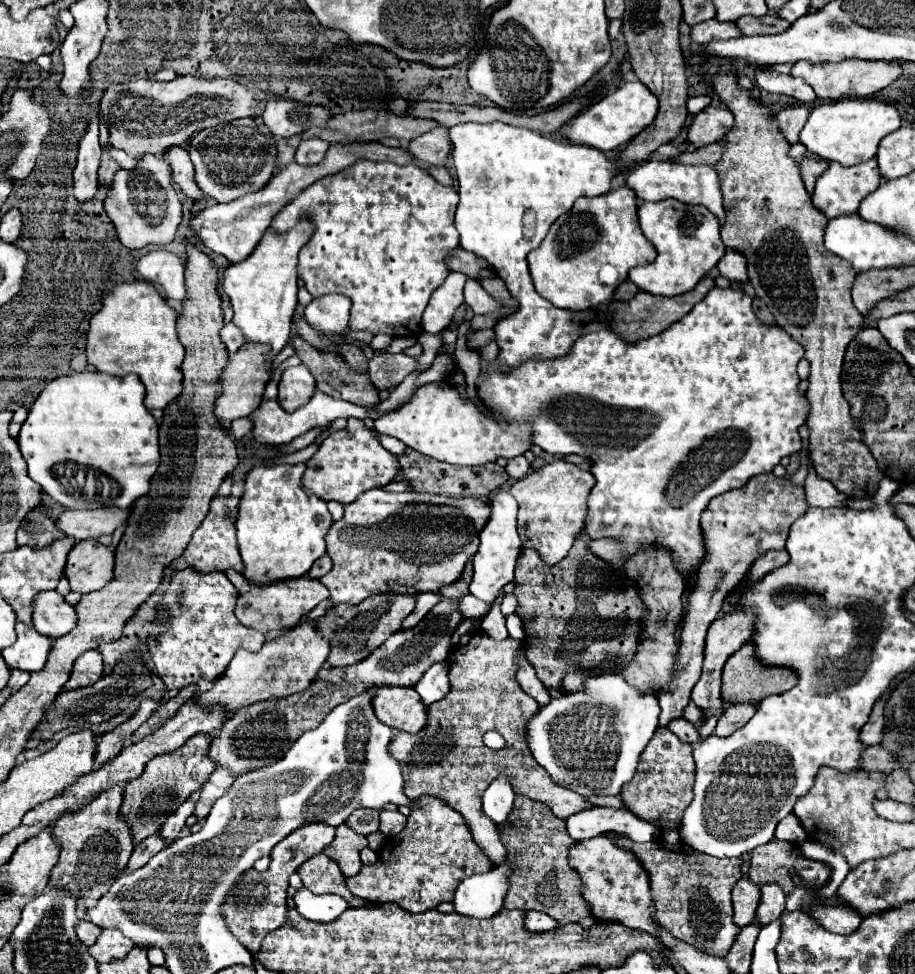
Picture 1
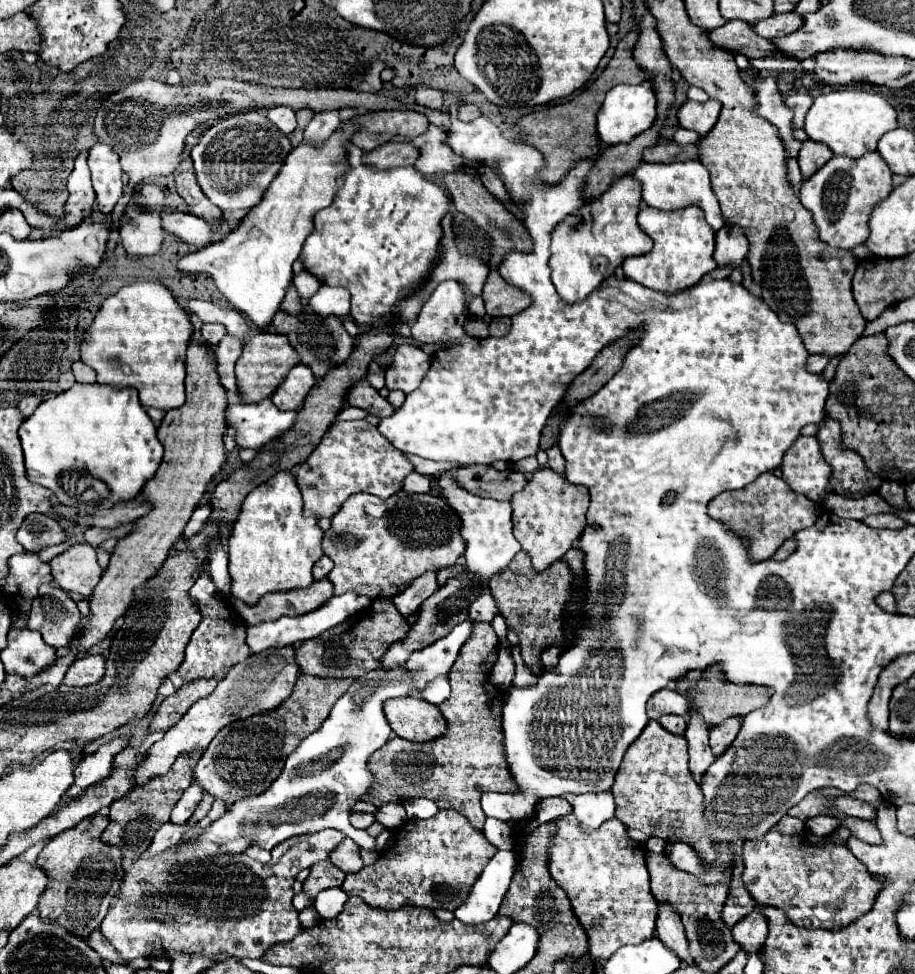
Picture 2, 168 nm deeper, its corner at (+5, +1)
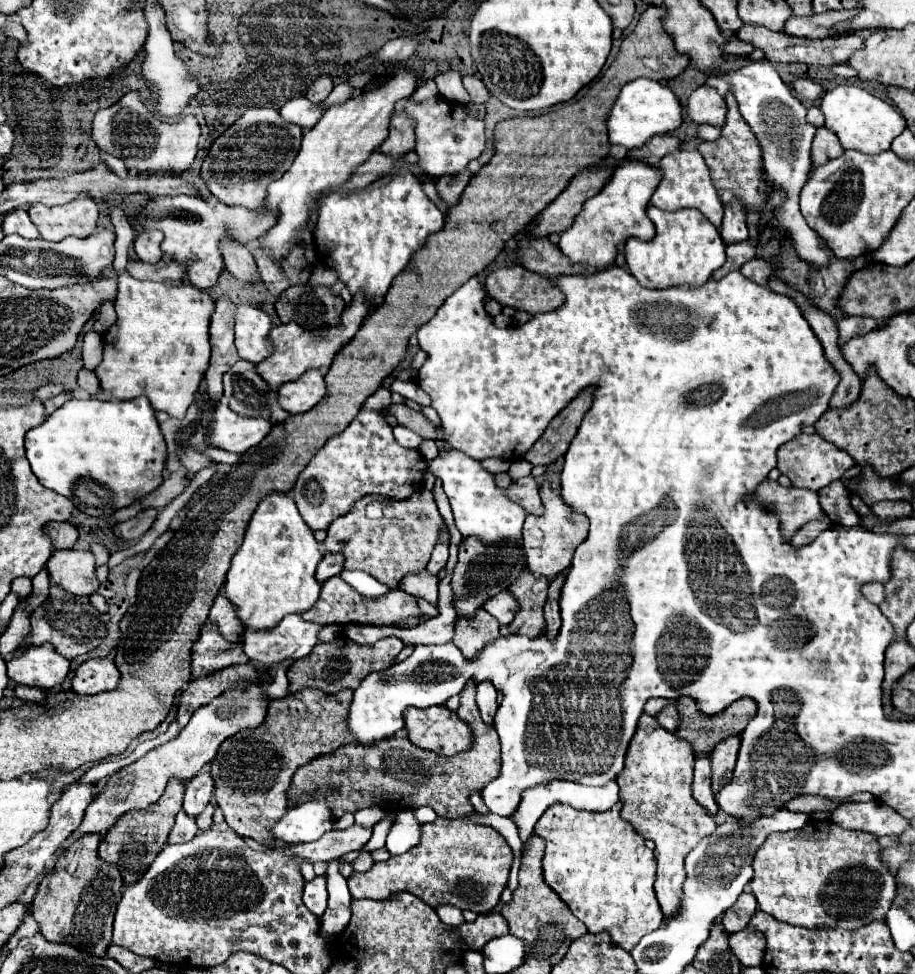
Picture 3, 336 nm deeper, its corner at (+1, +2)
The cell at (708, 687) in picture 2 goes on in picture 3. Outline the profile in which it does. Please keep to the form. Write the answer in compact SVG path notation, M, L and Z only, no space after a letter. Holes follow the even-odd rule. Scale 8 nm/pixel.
M683 696L683 698L677 700L677 712L679 712L681 722L679 722L677 730L675 730L675 736L687 740L687 742L691 744L691 748L693 748L695 758L699 758L699 756L711 754L713 748L715 748L719 742L727 740L729 736L739 736L739 734L745 730L747 722L757 714L757 704L755 704L751 698L741 698L741 700L733 702L729 708L725 708L723 712L719 712L717 716L703 716L703 714L699 714L699 710L695 708L695 700Z

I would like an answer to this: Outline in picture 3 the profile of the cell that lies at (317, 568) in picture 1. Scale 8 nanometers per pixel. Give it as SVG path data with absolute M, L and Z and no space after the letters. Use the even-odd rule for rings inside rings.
M327 552L327 554L323 556L323 560L319 562L319 566L317 566L317 574L315 574L317 582L323 584L325 580L329 580L329 578L341 574L343 560L345 560L343 554L329 554L329 552Z

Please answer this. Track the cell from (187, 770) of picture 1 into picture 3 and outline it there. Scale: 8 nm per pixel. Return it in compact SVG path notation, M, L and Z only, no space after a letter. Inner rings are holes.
M171 780L163 796L155 804L145 810L133 810L129 814L123 814L123 818L119 818L119 822L103 836L99 844L99 856L119 868L125 884L135 884L147 872L147 866L151 866L155 854L159 854L159 850L163 850L163 846L167 844L167 834L171 832L175 816L183 804L183 792L185 782Z

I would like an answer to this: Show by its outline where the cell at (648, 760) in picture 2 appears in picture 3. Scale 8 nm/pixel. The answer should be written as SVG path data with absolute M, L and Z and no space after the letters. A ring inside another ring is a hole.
M643 712L635 738L631 738L625 756L625 768L617 776L617 784L621 788L619 796L623 800L621 816L627 818L643 838L655 842L655 892L665 918L673 916L681 902L681 886L685 882L685 856L695 844L699 844L701 838L713 834L717 828L715 818L709 816L707 810L699 806L691 796L693 762L695 756L691 746L677 738L673 732L663 730L653 716Z

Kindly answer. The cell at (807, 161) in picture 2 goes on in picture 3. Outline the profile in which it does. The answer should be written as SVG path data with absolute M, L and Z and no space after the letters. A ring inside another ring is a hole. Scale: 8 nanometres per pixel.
M821 126L815 134L815 140L813 140L813 152L811 152L813 164L821 166L841 154L843 154L843 148L841 148L841 142L837 140L837 134L827 130L825 126Z

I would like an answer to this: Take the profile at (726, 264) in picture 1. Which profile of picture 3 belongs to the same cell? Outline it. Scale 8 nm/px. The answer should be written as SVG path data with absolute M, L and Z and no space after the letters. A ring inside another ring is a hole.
M731 202L731 206L725 206L725 218L723 218L723 226L721 226L721 238L727 244L733 242L743 242L749 238L747 234L747 224L745 224L745 210L741 206L741 202Z

